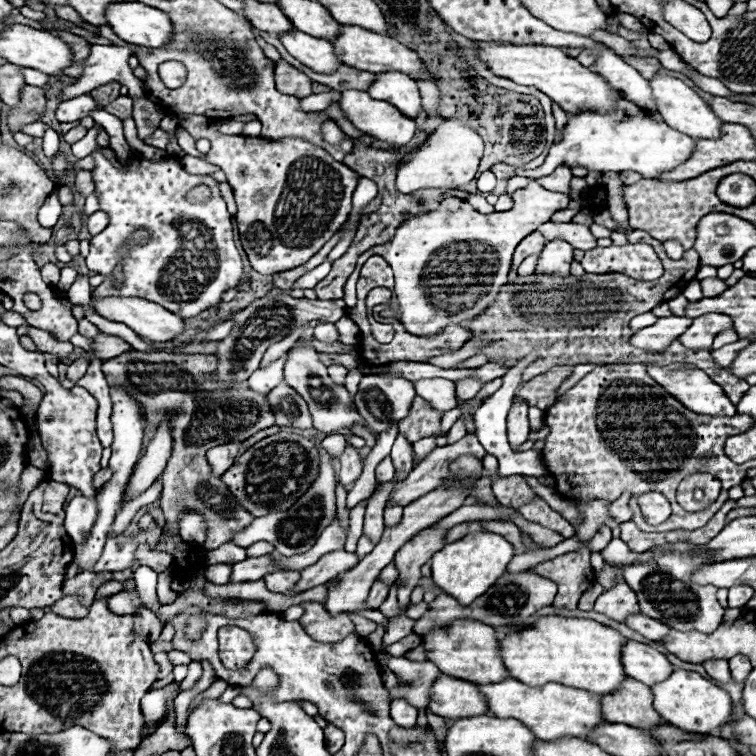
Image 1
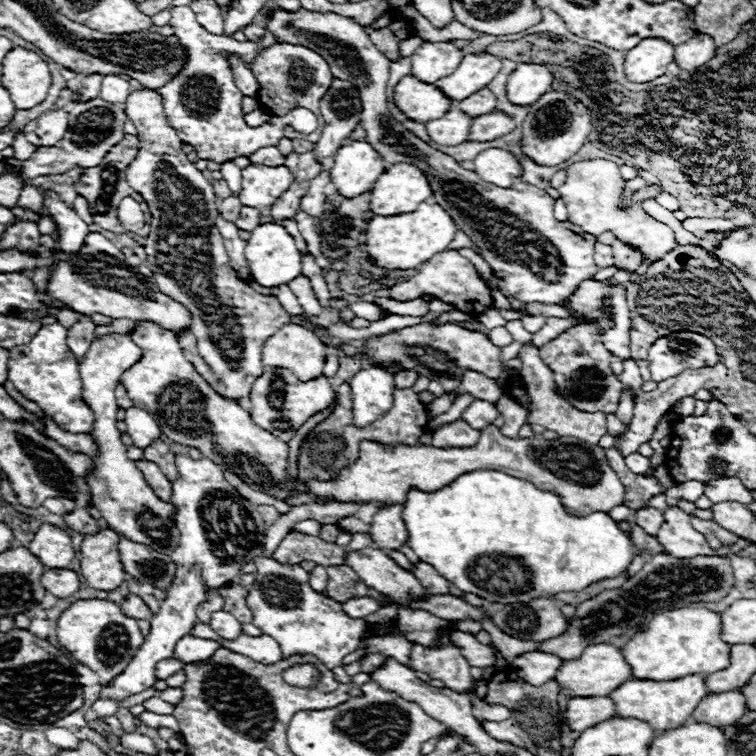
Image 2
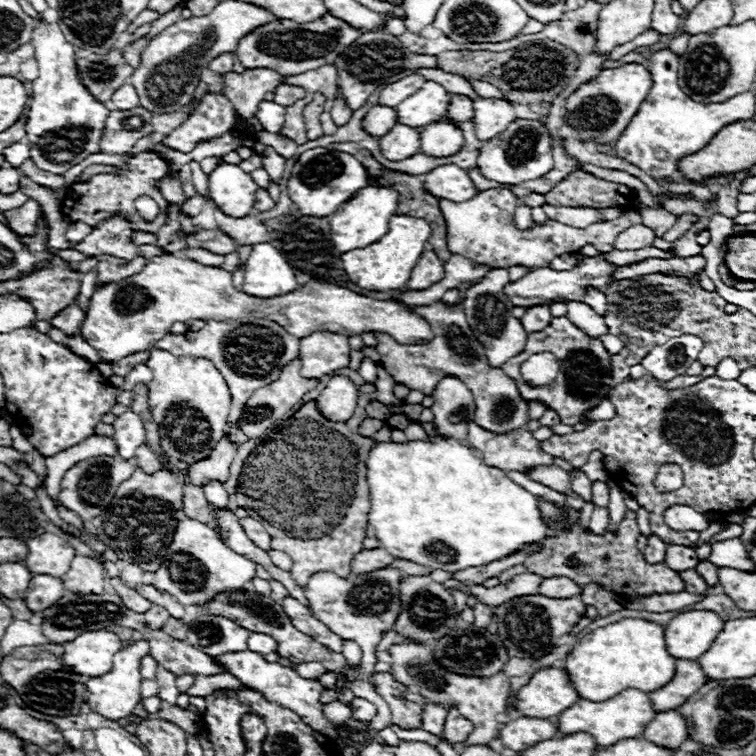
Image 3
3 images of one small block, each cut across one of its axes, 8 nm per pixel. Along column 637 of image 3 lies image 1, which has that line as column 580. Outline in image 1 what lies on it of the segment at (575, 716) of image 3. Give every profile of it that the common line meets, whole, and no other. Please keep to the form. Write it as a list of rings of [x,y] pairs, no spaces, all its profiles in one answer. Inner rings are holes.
[[[506,678],[496,684],[480,686],[480,692],[484,692],[484,696],[488,698],[488,706],[494,716],[520,720],[536,734],[538,740],[544,742],[554,742],[562,736],[586,738],[600,722],[604,722],[600,714],[600,702],[588,690],[568,688],[562,684],[546,684],[540,688],[530,688],[520,680]]]

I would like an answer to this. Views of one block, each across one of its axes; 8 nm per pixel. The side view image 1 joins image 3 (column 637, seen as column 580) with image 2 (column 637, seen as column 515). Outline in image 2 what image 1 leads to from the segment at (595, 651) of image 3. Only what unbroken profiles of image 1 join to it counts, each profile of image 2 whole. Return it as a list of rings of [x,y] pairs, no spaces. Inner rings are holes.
[[[708,608],[668,610],[650,620],[648,630],[638,632],[626,646],[624,658],[634,678],[642,680],[678,680],[688,674],[712,674],[728,668],[730,644],[722,640],[722,618]]]

